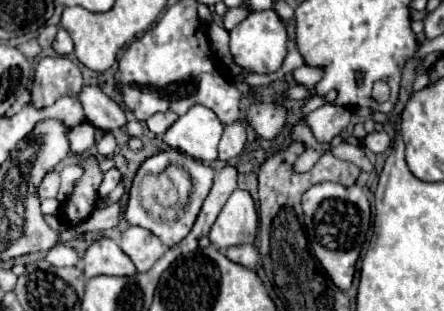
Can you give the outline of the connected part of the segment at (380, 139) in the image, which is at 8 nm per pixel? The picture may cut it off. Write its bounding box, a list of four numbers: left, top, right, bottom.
[364,130,390,154]

